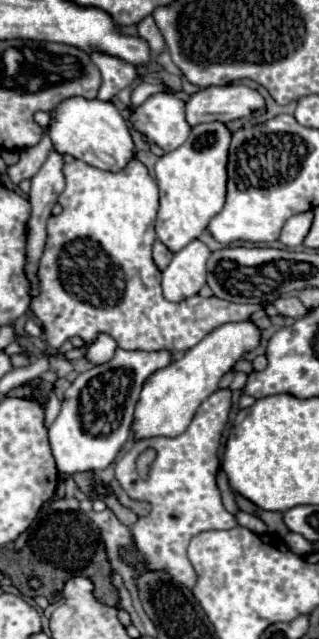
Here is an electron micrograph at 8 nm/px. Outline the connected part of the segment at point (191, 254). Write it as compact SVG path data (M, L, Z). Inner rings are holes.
M194 239L174 253L170 265L162 271L162 291L168 301L182 301L200 291L206 283L206 259L210 249Z

